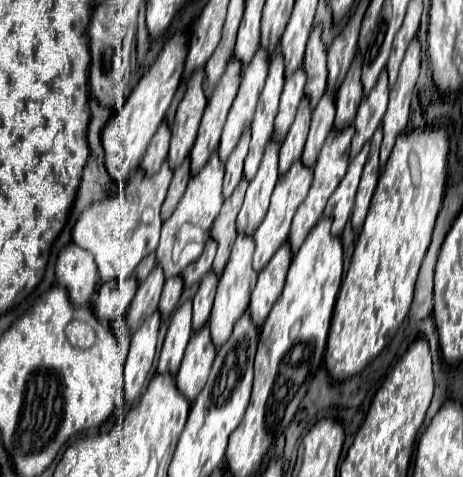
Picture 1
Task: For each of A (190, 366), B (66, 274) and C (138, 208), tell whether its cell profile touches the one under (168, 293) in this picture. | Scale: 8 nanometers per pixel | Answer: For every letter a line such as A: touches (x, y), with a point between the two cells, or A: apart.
A: apart
B: apart
C: apart

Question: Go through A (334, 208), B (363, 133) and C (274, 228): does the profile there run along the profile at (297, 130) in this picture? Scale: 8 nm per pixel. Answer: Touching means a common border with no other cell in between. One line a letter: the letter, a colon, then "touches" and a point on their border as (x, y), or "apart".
A: apart
B: apart
C: touches (290, 166)

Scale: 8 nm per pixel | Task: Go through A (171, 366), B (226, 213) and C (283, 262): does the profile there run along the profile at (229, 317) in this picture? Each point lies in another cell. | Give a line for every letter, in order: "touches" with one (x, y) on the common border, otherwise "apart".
A: apart
B: touches (228, 255)
C: touches (252, 290)

